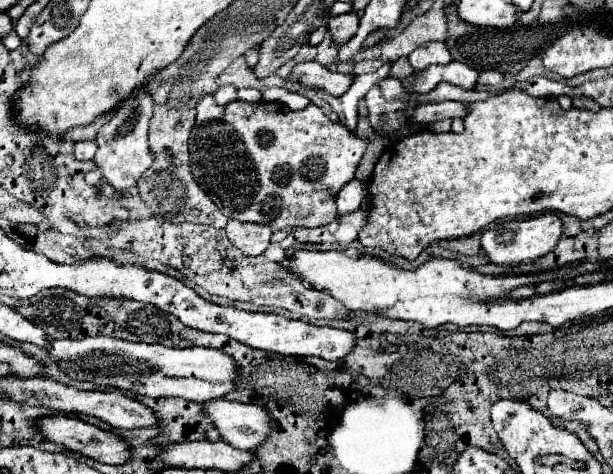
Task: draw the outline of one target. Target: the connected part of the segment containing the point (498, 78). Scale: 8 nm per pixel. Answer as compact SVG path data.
M489 70L479 72L478 85L497 86L502 82L503 75L499 71Z

